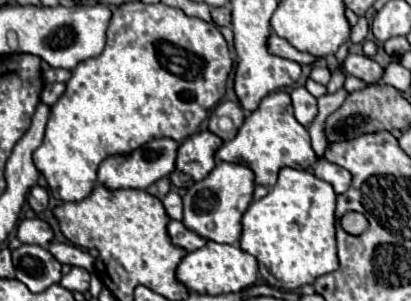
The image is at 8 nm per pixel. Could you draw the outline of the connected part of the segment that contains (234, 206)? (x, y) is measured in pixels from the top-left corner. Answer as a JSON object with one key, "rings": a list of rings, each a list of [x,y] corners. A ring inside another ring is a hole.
{"rings":[[[218,162],[218,166],[200,182],[194,182],[184,196],[182,222],[206,240],[236,244],[240,238],[240,218],[254,196],[254,172],[242,164]]]}

